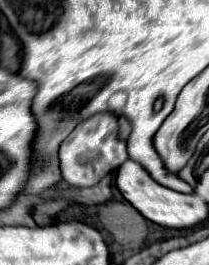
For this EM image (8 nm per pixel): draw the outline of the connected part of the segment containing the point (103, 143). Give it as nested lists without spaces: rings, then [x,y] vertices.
[[[100,113],[76,125],[76,129],[68,135],[68,139],[60,145],[60,169],[62,179],[72,187],[92,187],[104,175],[118,169],[126,159],[126,143],[120,137],[112,137],[118,131],[114,113]]]

